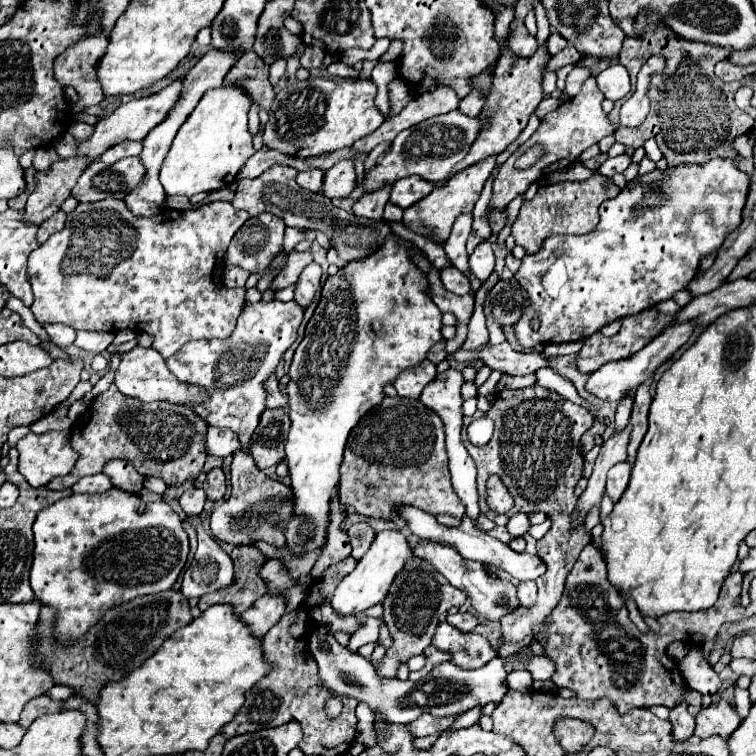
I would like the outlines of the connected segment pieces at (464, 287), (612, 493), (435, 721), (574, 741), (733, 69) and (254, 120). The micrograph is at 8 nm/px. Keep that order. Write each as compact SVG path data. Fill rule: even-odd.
M449 266L445 270L441 270L441 282L443 286L453 292L453 294L471 294L471 284L469 284L469 278L463 274L463 272L457 272L457 268Z
M621 462L615 464L609 470L609 478L607 478L607 496L613 500L613 504L623 496L627 484L629 484L629 474L631 474L631 464Z
M423 714L419 716L417 720L413 720L409 724L409 730L415 734L415 736L431 736L431 734L441 734L445 732L447 728L451 728L451 724L455 722L453 716L429 716L429 714Z
M559 718L553 726L553 734L565 752L577 754L591 742L595 728L577 718Z
M723 60L723 62L719 62L717 66L715 66L715 74L721 78L721 80L725 80L725 82L739 82L739 80L743 80L747 74L753 74L753 66L735 66L735 64L729 64L727 60Z
M257 103L252 104L249 112L248 112L248 124L249 124L249 129L251 132L251 135L254 137L258 130L259 130L259 111L260 107Z

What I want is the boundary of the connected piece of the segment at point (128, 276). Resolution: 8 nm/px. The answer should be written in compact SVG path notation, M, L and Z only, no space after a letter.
M107 198L95 204L79 204L71 214L67 214L67 222L65 228L55 232L45 244L41 244L39 248L35 248L29 254L29 278L31 278L31 286L33 286L33 294L35 294L35 302L31 306L31 312L35 314L35 320L39 324L53 324L53 322L61 322L67 324L75 330L97 330L97 332L119 332L119 330L135 330L135 332L147 332L155 336L153 348L163 356L169 358L173 356L173 352L177 352L177 348L181 348L181 344L187 344L189 340L211 340L211 338L225 338L233 334L233 328L237 324L237 316L243 310L243 296L245 296L245 288L239 290L227 290L223 286L223 256L227 252L227 246L231 242L231 238L235 236L235 232L245 224L245 220L249 218L249 214L245 210L237 210L233 208L229 202L211 202L211 204L203 204L199 210L163 210L157 216L133 216L133 212L129 212L129 208L125 208L123 200L115 200L115 198Z

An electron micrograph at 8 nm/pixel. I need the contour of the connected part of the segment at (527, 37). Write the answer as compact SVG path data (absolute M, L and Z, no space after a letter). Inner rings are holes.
M513 20L511 22L511 36L507 40L507 46L509 50L515 54L515 56L521 56L521 58L529 58L535 54L535 50L539 48L535 36L531 36L523 24L523 20Z

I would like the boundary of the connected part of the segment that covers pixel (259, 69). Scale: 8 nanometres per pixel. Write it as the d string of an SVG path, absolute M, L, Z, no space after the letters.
M253 50L245 52L229 70L225 84L229 82L241 84L241 88L253 98L253 102L259 102L265 112L269 112L269 108L273 106L275 92L269 82L269 66Z

